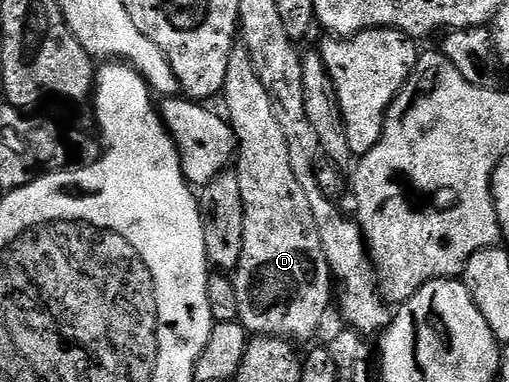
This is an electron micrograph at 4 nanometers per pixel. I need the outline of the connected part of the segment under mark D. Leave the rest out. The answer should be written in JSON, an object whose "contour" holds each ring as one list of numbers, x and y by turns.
{"contour":[[235,44,230,52,228,59,228,75,224,75,224,87,220,94,221,100,226,100,225,116,228,118,230,128,234,130,234,140,236,142,236,172,240,181,240,190,244,201,244,239,243,253,240,255,238,268,233,274,232,280,236,289,236,298,239,304,239,313,237,320,242,322,246,328,247,334,260,337,282,337,291,343,306,341,322,325,322,320,326,317,330,305,332,309,332,274,330,264,324,255,324,247,320,243,320,231,316,231,316,219,312,219,312,207,308,205,308,195,304,195,304,187,300,187,300,182,292,172,292,162,288,160,288,142,284,139,284,127,280,127,280,119,276,115,276,107,260,81,260,75,252,61,252,55,246,44]]}

